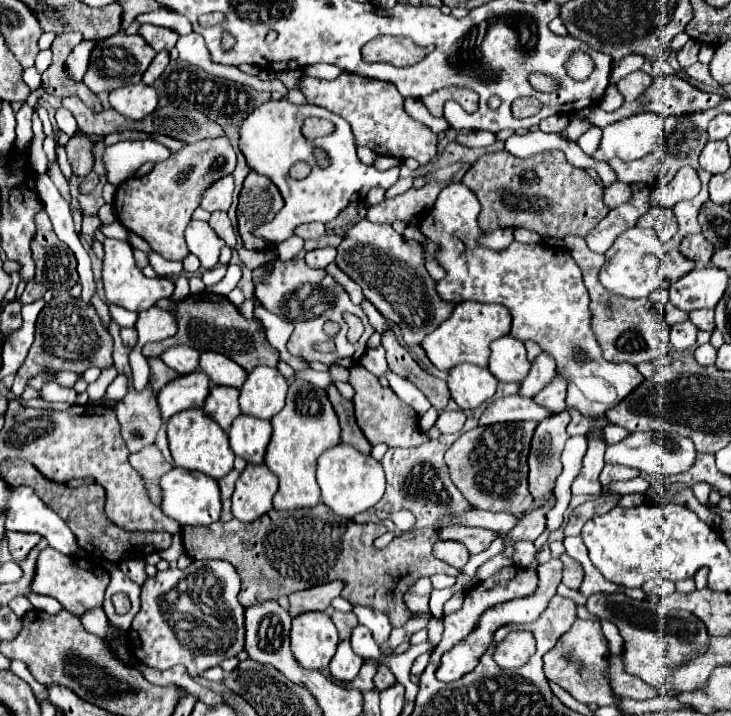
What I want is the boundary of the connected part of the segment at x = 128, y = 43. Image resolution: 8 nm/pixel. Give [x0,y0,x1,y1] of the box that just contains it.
[84,34,156,94]

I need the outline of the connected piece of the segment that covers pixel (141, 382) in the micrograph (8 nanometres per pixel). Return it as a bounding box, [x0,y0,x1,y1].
[130,346,150,392]

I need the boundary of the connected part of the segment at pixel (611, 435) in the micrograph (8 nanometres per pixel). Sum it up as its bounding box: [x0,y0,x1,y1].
[604,424,630,444]

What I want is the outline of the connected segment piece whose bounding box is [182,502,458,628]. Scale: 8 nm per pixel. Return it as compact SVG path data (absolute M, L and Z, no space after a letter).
M322 502L302 510L270 510L258 520L244 524L232 518L230 522L214 522L210 526L184 526L182 540L186 554L194 560L218 558L230 562L240 580L242 590L238 600L244 608L262 602L290 596L292 592L322 586L334 580L344 582L342 598L352 604L370 606L390 616L394 628L404 626L414 614L402 602L404 592L422 576L448 574L458 576L458 570L432 558L436 532L430 528L408 530L396 536L386 548L374 548L374 540L382 534L382 524L358 524L334 514Z

